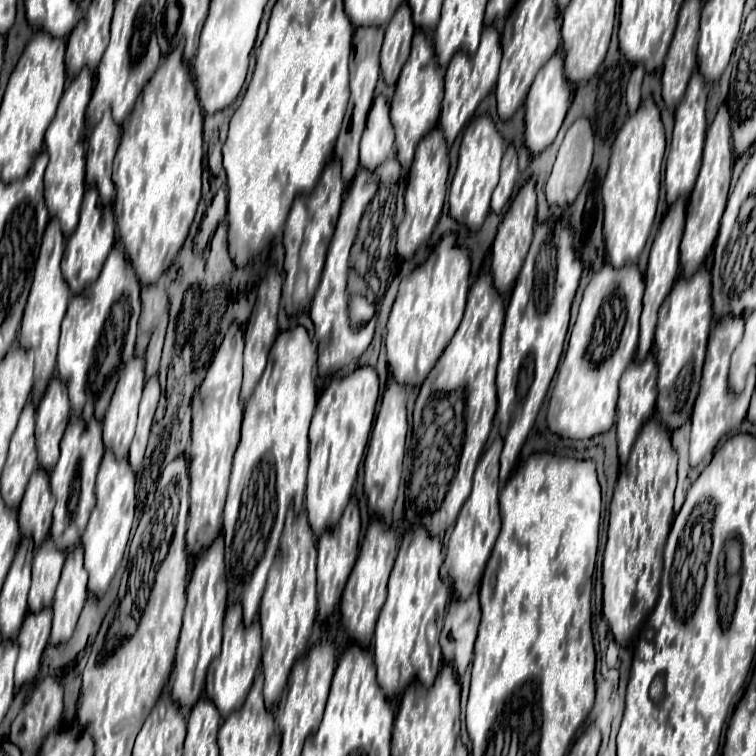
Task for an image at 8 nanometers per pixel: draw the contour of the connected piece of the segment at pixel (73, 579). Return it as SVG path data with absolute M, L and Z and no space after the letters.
M75 545L63 565L63 573L55 591L53 601L53 629L51 629L51 643L59 645L71 639L83 603L87 599L87 573L83 567L83 549Z

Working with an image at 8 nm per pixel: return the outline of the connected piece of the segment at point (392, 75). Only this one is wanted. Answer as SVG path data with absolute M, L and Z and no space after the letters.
M401 3L397 13L391 17L385 27L385 41L381 49L381 71L383 79L389 85L395 85L403 63L409 57L411 37L415 33L415 25L411 21L411 9L407 3Z

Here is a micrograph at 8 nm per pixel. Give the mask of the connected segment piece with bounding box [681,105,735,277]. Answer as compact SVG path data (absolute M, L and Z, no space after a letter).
M721 105L717 109L717 115L713 123L707 129L705 135L705 149L703 149L703 159L701 159L701 169L693 187L693 193L689 197L687 213L685 213L685 233L681 241L681 271L685 277L693 275L693 271L703 265L707 253L711 251L711 245L715 243L717 231L719 231L719 221L727 203L727 193L729 193L729 181L731 181L731 169L733 169L733 147L731 147L731 115L727 105Z

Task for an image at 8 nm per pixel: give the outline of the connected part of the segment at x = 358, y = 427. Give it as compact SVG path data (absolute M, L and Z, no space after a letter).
M357 367L351 375L333 381L317 399L317 407L309 429L309 473L305 491L305 509L313 533L319 537L325 529L331 529L351 493L357 479L357 467L365 453L369 431L375 417L375 403L379 397L379 379L373 367Z

